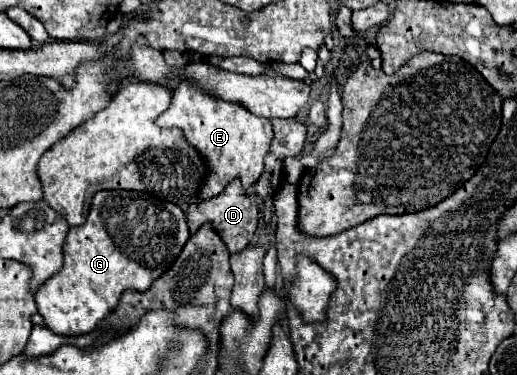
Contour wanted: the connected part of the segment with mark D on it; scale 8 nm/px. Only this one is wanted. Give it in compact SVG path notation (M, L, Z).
M234 180L222 194L218 194L216 198L210 200L202 200L198 204L190 204L188 212L186 212L186 222L190 228L190 234L196 234L196 230L204 224L210 224L216 232L220 232L226 248L230 250L230 254L234 252L242 252L242 248L246 248L256 232L258 226L258 206L254 202L250 202L250 198L242 192L240 180Z

